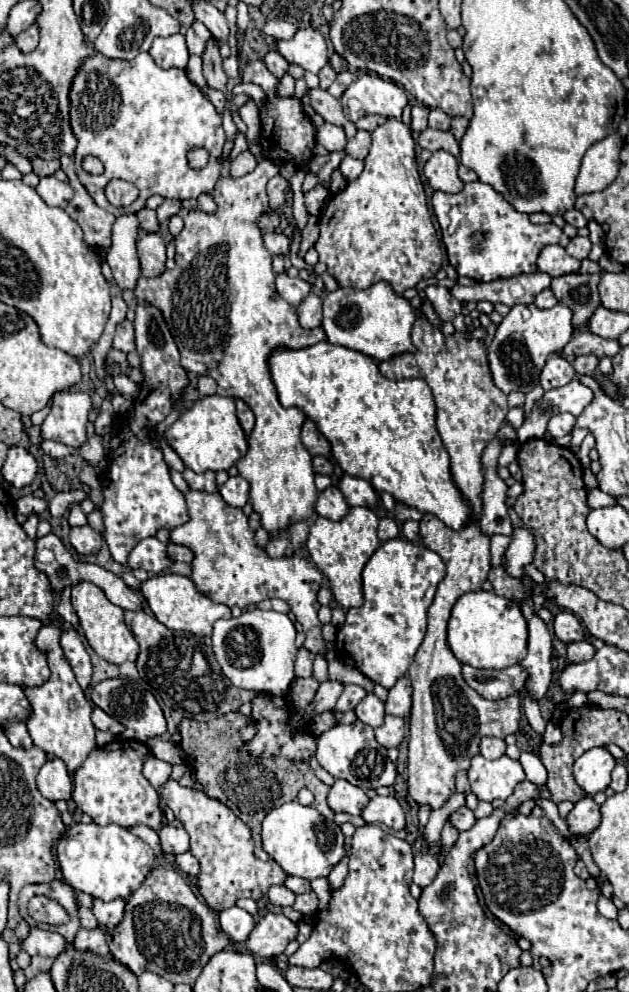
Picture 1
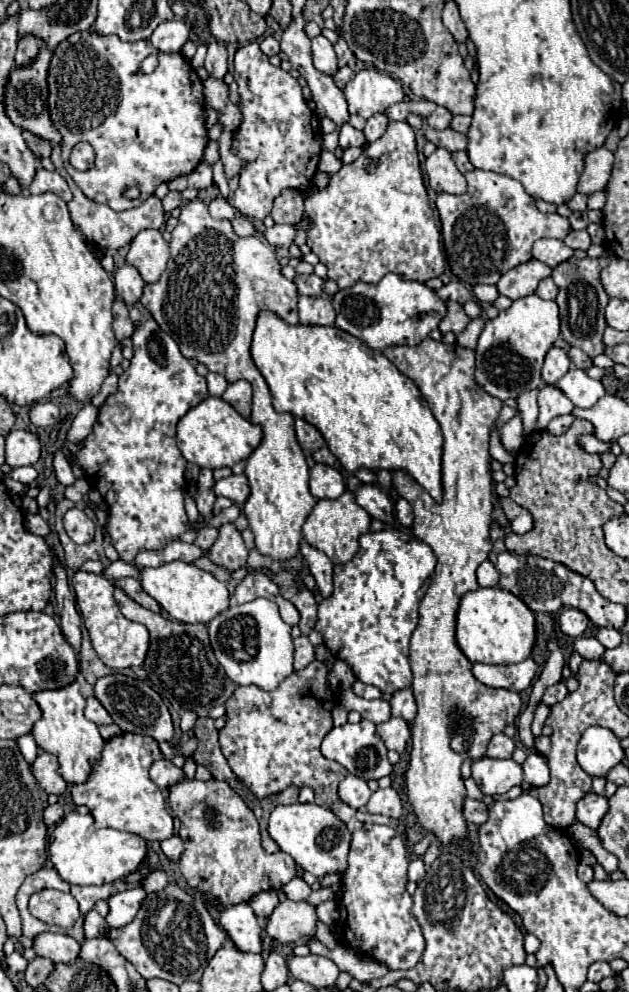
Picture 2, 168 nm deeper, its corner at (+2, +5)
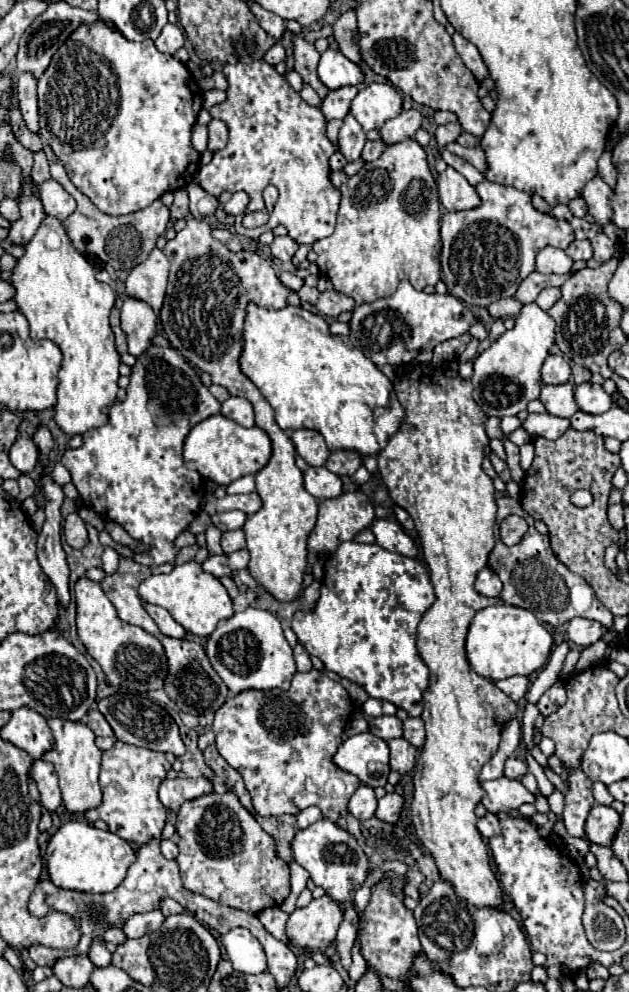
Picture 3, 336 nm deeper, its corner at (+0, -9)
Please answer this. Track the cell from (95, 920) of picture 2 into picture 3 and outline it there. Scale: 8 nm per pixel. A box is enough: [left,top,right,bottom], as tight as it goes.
[89,940,111,968]

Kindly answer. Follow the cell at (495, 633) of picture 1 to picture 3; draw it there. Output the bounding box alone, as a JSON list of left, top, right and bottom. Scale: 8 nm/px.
[467,604,553,680]

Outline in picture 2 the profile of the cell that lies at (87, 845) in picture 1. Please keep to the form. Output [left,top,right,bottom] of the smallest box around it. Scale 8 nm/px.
[49,812,147,886]

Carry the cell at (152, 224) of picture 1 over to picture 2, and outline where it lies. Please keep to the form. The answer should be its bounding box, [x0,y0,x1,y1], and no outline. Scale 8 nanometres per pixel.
[51,144,165,250]

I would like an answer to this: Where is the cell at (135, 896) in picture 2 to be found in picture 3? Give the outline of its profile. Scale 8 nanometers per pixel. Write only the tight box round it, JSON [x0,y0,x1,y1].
[123,910,165,938]

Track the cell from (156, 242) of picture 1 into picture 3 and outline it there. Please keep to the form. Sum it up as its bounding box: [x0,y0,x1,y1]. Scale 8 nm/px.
[125,248,169,314]

